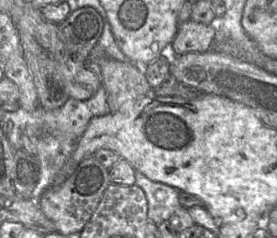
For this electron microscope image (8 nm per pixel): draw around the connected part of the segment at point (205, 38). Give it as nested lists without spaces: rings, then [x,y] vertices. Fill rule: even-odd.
[[[189,19],[181,24],[171,42],[178,56],[189,52],[205,52],[212,49],[215,39],[215,29],[209,24],[199,23]]]

